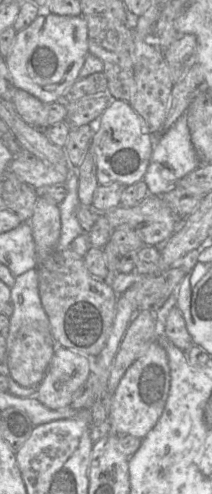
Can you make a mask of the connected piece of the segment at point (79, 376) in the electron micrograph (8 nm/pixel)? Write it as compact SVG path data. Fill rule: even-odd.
M56 346L49 368L38 385L35 397L49 409L69 406L73 395L92 372L92 358Z

